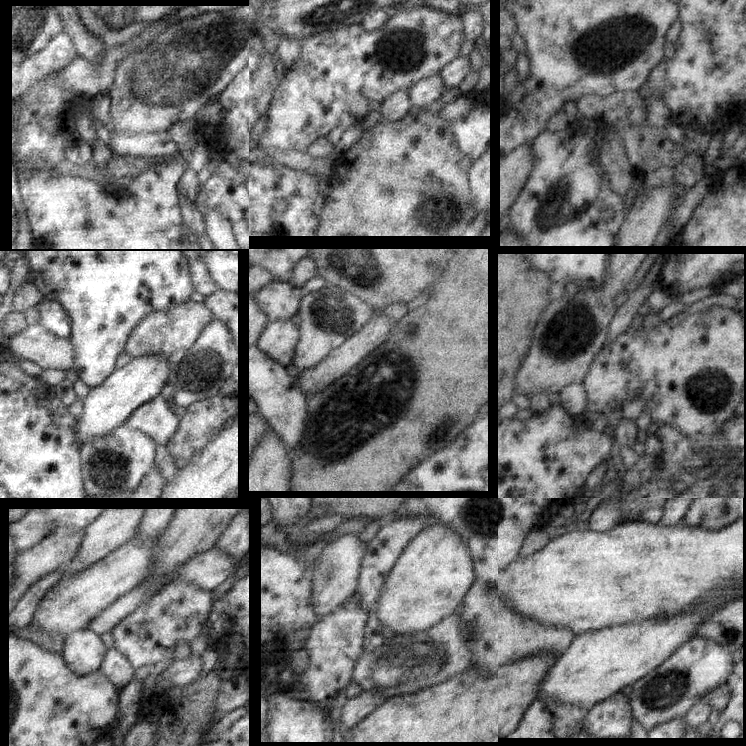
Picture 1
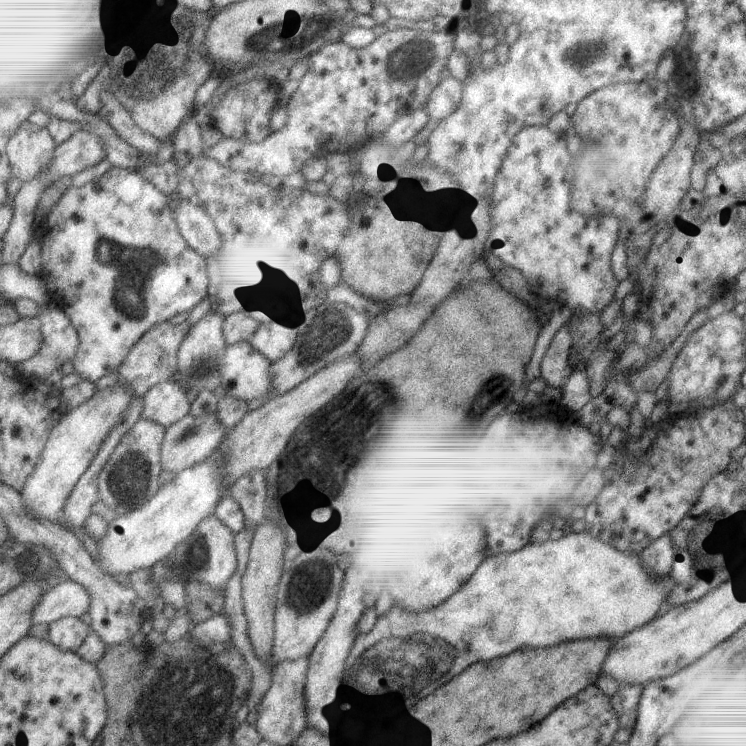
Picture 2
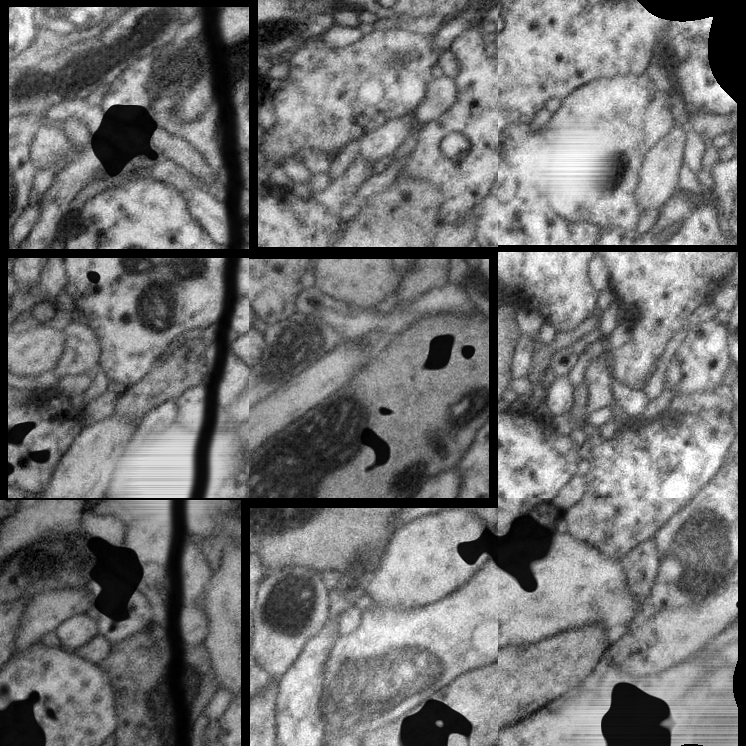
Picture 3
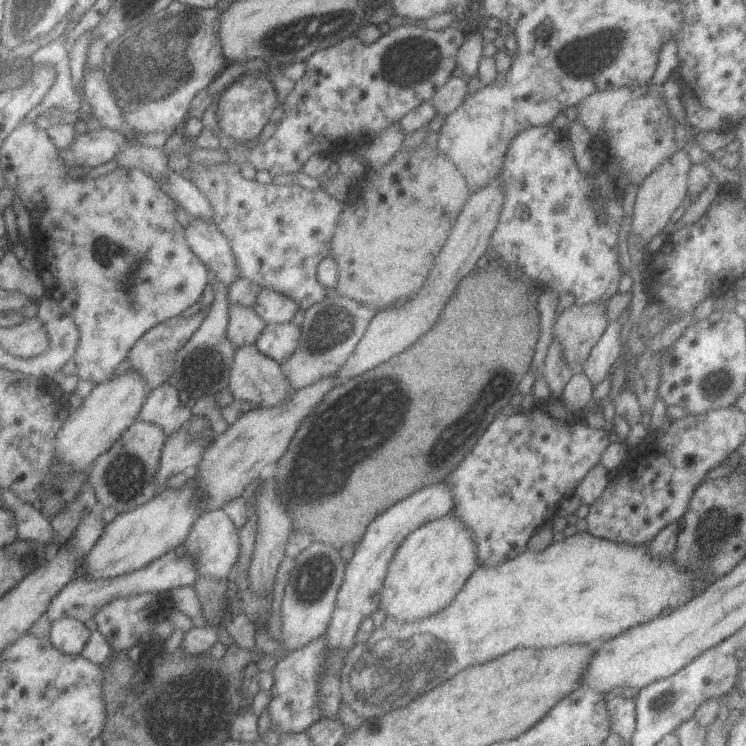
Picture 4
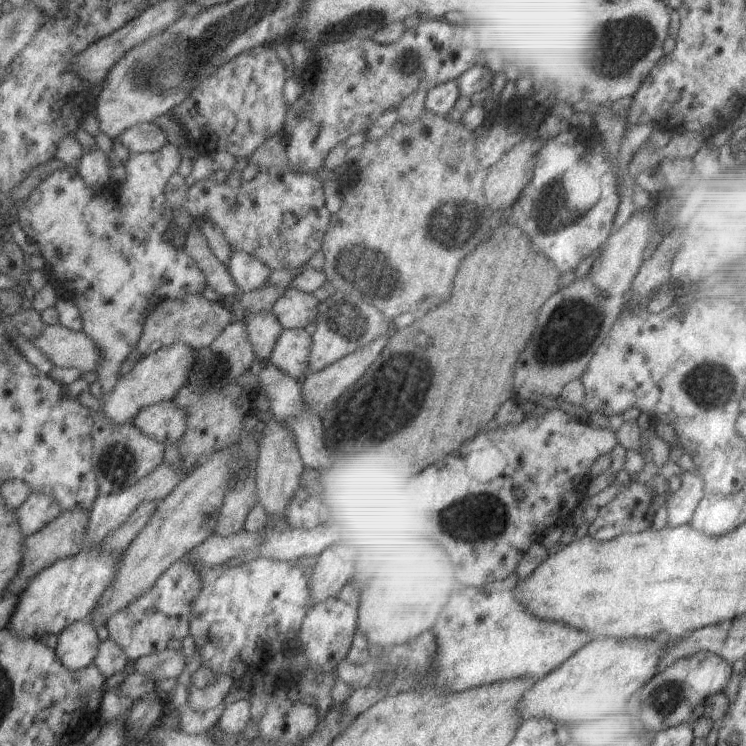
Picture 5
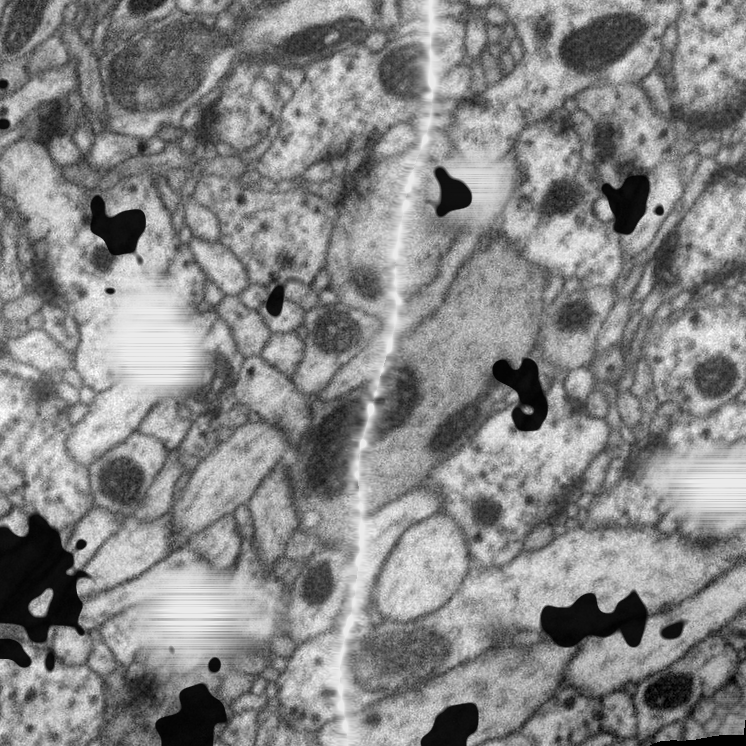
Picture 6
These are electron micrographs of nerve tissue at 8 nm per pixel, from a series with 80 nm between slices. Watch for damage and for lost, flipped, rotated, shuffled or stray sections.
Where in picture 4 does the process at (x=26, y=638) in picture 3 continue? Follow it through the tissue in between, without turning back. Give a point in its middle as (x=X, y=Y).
(x=81, y=600)

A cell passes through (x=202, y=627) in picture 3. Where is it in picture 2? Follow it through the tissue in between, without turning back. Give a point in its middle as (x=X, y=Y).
(x=215, y=630)

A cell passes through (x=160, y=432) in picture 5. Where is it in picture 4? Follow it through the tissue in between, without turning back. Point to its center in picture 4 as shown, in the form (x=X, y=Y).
(x=165, y=406)

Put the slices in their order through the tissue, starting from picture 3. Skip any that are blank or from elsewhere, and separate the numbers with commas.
3, 2, 4, 6, 1, 5

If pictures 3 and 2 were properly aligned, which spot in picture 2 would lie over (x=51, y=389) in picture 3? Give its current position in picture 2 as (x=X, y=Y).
(x=29, y=380)

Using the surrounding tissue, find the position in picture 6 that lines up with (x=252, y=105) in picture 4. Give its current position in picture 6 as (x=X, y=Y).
(x=251, y=113)

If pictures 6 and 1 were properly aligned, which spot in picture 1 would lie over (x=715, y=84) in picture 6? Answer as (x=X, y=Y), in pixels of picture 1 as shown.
(x=717, y=88)

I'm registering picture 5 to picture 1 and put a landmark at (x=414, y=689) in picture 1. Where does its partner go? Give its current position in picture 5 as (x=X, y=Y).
(x=402, y=694)

